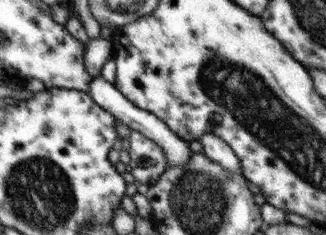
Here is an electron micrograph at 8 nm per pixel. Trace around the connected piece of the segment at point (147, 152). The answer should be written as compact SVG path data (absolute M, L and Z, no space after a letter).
M135 130L129 134L129 139L129 166L137 183L147 185L156 183L168 167L161 147Z

